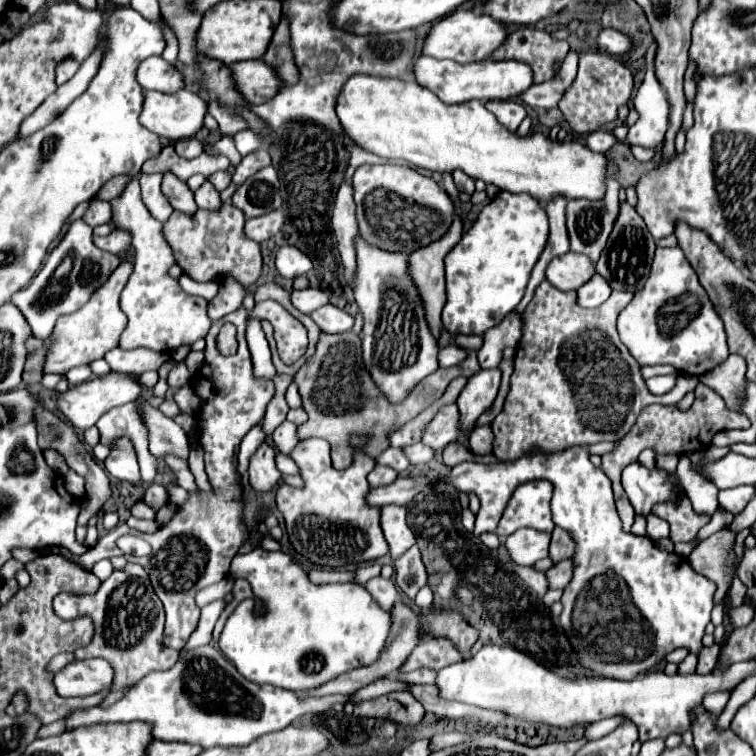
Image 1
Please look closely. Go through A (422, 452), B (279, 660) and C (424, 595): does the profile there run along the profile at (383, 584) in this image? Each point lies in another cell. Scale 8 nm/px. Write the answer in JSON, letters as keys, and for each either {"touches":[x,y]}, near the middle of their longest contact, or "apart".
{"A":"apart","B":{"touches":[374,599]},"C":"apart"}

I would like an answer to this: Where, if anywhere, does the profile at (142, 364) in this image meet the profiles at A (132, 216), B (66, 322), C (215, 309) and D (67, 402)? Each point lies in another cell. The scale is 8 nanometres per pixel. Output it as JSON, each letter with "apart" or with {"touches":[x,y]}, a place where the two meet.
{"A":{"touches":[143,347]},"B":{"touches":[108,350]},"C":"apart","D":{"touches":[125,373]}}

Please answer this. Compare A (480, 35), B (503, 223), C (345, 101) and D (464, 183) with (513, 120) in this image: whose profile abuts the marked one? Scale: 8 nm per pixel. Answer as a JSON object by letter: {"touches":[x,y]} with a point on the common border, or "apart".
{"A":"apart","B":"apart","C":{"touches":[496,118]},"D":"apart"}

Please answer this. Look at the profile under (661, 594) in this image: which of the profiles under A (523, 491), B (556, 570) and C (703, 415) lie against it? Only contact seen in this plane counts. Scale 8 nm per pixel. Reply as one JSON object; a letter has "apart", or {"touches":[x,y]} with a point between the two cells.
{"A":{"touches":[516,488]},"B":{"touches":[571,573]},"C":{"touches":[611,488]}}

